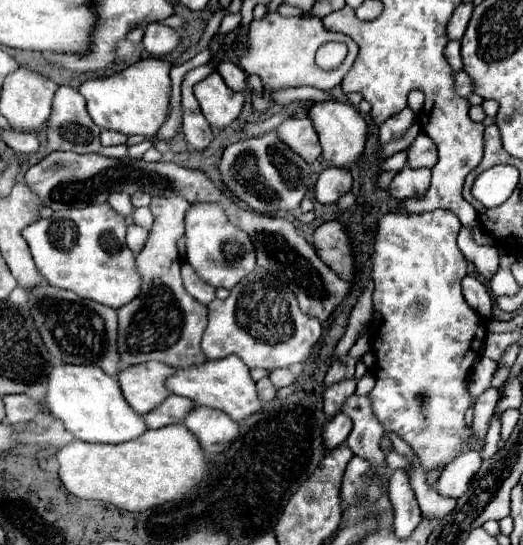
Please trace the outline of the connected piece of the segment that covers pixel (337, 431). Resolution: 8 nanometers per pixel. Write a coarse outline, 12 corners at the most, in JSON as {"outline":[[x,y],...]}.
{"outline":[[336,414],[324,426],[326,448],[344,444],[350,418]]}

